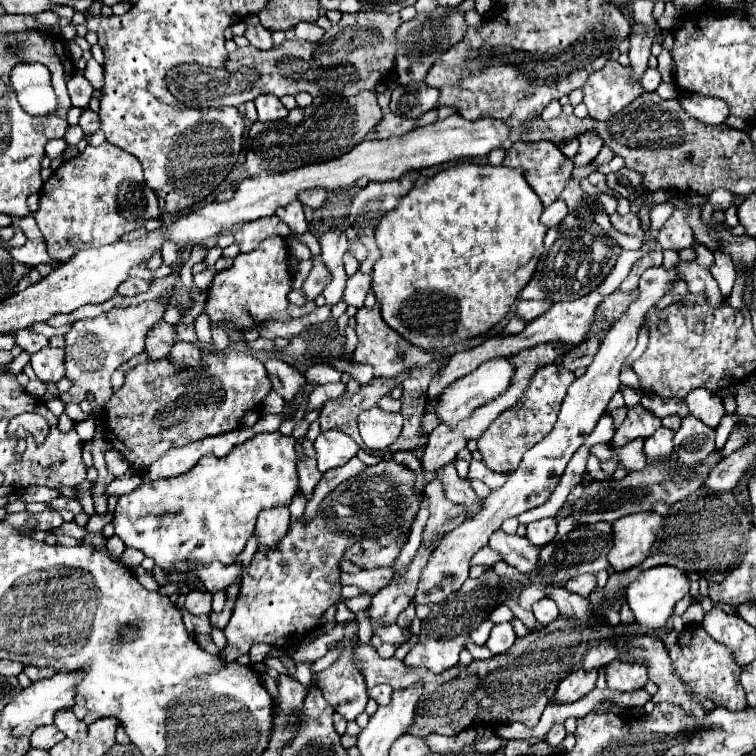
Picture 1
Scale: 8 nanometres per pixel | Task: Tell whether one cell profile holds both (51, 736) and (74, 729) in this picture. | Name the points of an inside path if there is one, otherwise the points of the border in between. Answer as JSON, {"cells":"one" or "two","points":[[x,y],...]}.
{"cells":"two","points":[[53,725],[55,725],[66,737]]}

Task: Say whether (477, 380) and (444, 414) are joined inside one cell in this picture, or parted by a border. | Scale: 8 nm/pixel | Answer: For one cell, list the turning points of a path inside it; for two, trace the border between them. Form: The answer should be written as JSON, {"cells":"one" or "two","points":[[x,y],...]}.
{"cells":"one","points":[[474,390]]}

